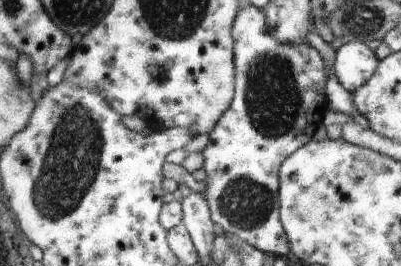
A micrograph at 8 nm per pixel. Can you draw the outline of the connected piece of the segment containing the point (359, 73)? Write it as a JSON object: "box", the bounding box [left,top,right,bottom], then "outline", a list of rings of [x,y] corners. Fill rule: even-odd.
{"box":[333,39,379,93],"outline":[[[353,39],[340,46],[333,60],[333,72],[339,84],[350,93],[373,76],[379,60],[366,42]]]}

